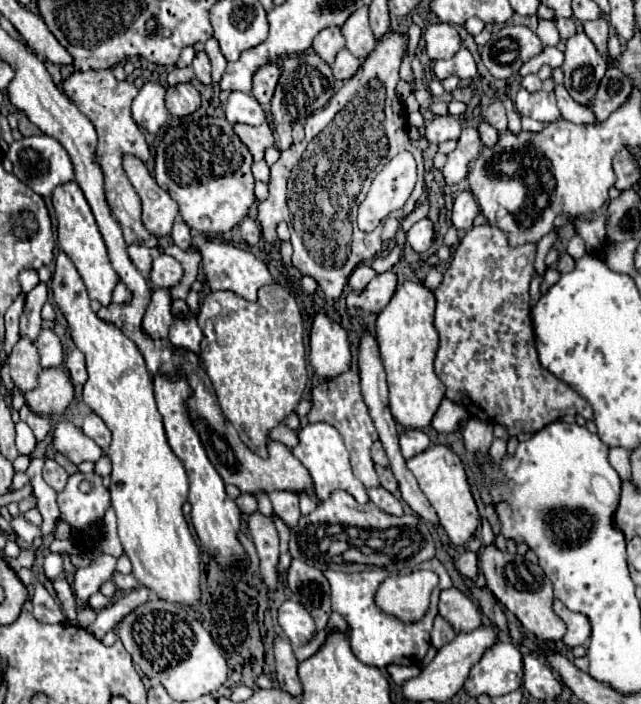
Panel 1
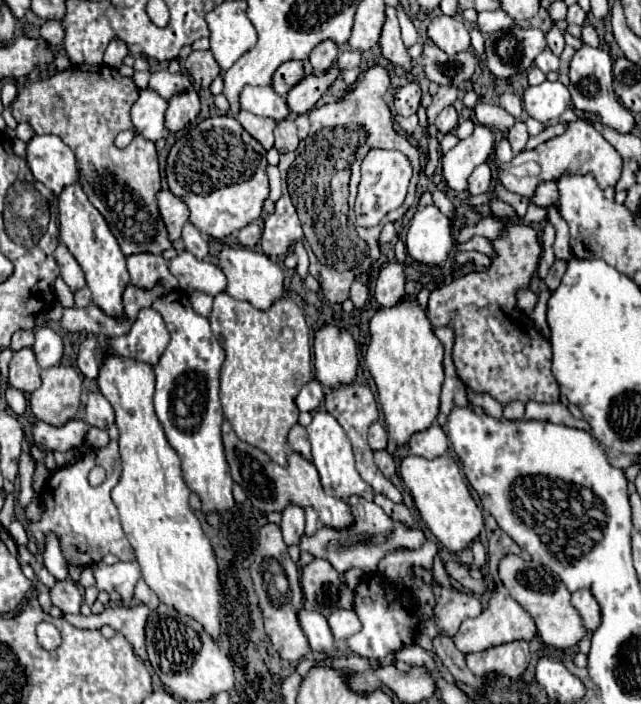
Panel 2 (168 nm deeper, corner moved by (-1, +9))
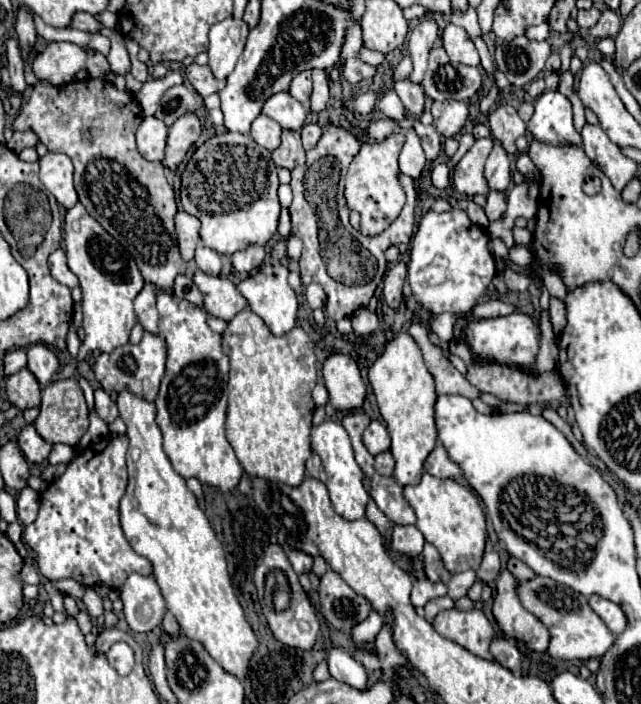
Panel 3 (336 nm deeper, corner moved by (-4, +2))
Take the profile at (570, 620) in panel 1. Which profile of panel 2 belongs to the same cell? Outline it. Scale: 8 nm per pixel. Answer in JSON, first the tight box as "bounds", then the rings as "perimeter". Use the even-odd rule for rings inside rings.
{"bounds":[571,590,599,634],"perimeter":[[[589,590],[573,592],[571,604],[579,612],[585,632],[593,634],[595,628],[597,628],[597,622],[599,622],[599,606],[597,606],[597,600],[593,598],[593,594],[589,594]]]}

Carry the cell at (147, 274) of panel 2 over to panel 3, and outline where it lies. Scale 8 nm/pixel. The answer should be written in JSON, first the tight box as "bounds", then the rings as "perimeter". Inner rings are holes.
{"bounds":[134,283,158,335],"perimeter":[[[148,283],[144,287],[144,293],[140,293],[140,297],[136,297],[134,301],[134,309],[136,309],[136,317],[140,321],[140,325],[144,327],[144,331],[158,335],[158,313],[156,313],[156,293],[154,293],[156,285]]]}

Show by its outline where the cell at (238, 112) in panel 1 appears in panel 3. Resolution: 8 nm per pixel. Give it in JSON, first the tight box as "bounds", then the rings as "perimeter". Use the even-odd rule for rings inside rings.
{"bounds":[262,91,306,131],"perimeter":[[[288,91],[272,95],[266,101],[262,113],[268,115],[270,119],[278,121],[284,129],[292,129],[292,131],[302,129],[306,123],[306,109]]]}

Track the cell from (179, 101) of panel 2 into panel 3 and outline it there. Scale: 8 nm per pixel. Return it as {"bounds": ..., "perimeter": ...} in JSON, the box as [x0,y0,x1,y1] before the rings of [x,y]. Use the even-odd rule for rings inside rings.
{"bounds":[162,113,202,169],"perimeter":[[[188,113],[180,117],[180,121],[176,121],[176,125],[172,125],[172,129],[168,131],[168,147],[166,147],[166,157],[162,163],[170,169],[178,169],[188,149],[200,137],[200,131],[202,131],[202,125],[196,115]]]}

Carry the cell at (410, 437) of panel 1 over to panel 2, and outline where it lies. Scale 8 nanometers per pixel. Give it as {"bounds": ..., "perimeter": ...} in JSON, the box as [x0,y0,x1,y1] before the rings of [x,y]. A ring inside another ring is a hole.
{"bounds":[409,424,449,458],"perimeter":[[[433,424],[423,432],[415,432],[409,438],[409,448],[411,448],[411,454],[415,454],[415,456],[435,458],[435,456],[447,454],[449,440],[447,440],[443,428],[439,424]]]}

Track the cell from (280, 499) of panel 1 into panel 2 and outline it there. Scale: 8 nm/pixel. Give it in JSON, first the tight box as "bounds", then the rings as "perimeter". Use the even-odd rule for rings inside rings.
{"bounds":[281,504,305,544],"perimeter":[[[287,504],[287,508],[281,512],[283,520],[281,520],[281,530],[283,530],[283,538],[287,544],[297,544],[301,534],[303,534],[303,526],[305,526],[305,514],[303,508],[297,504]]]}

